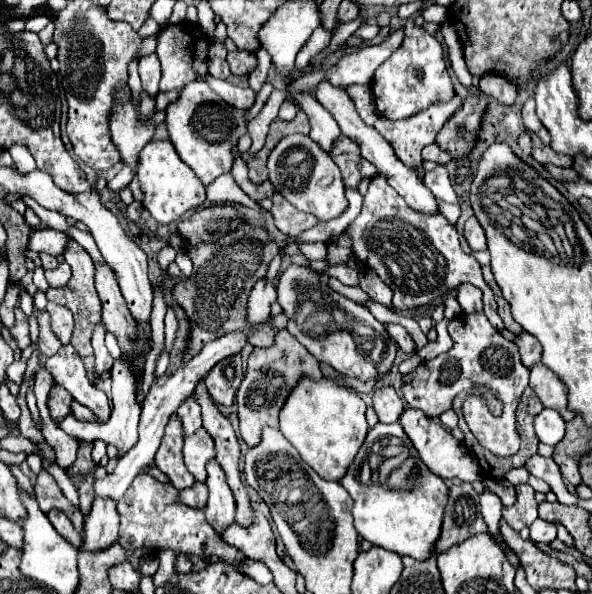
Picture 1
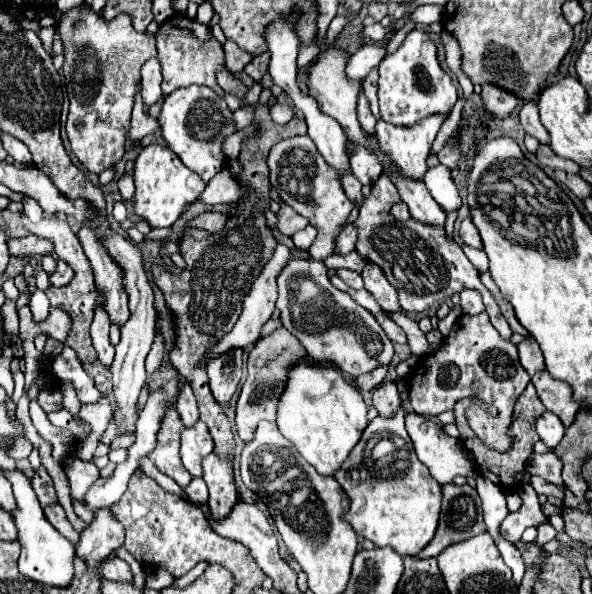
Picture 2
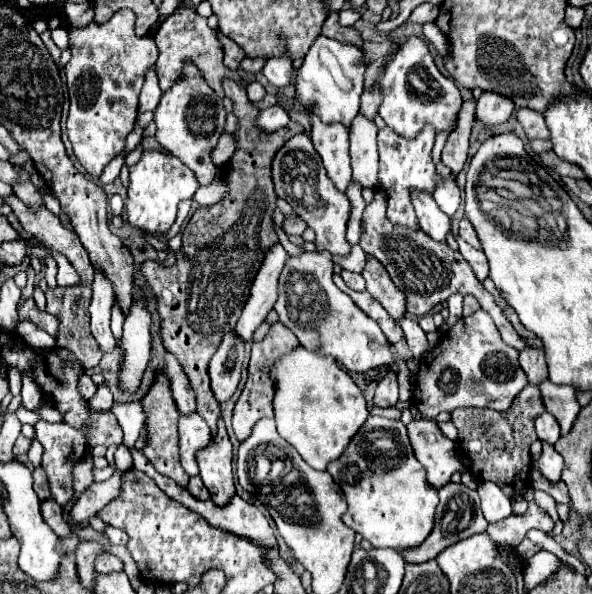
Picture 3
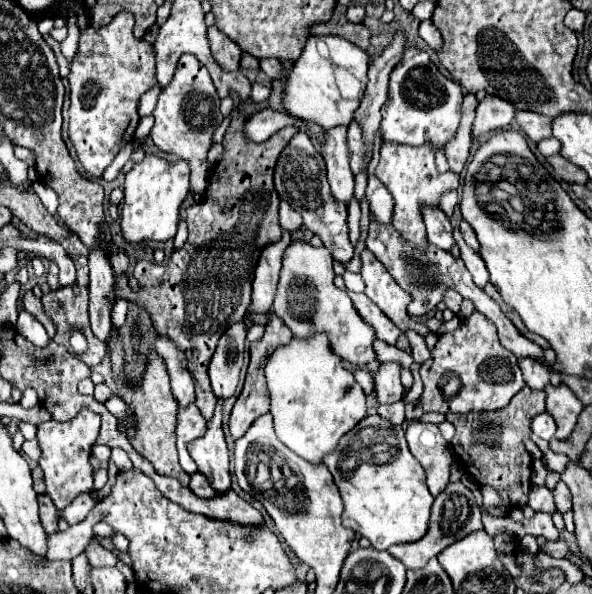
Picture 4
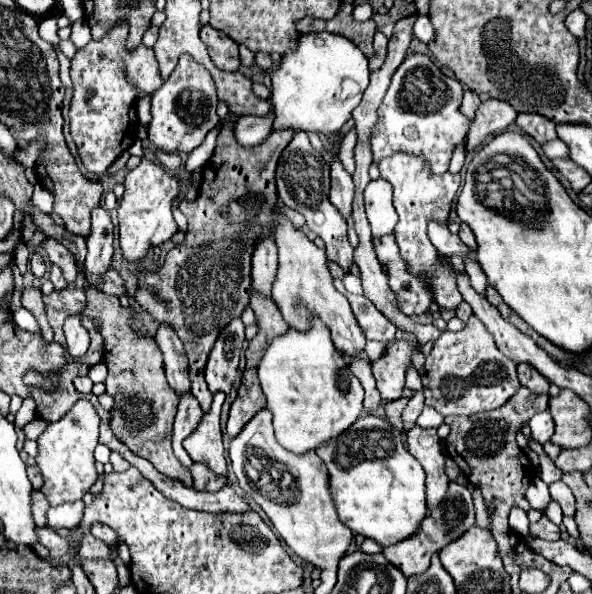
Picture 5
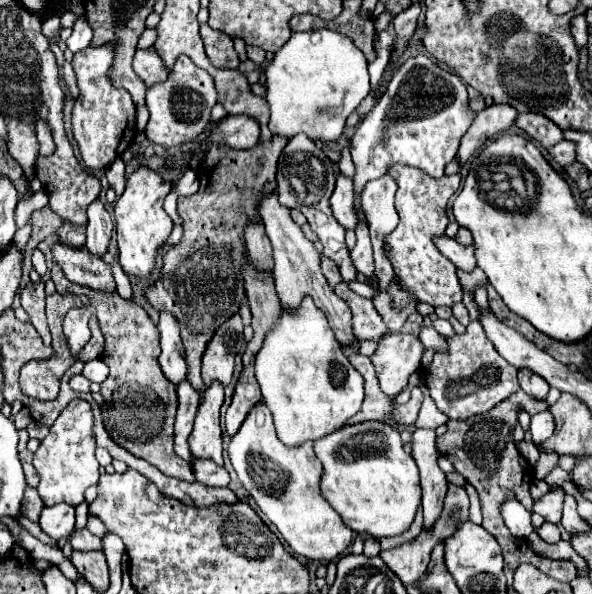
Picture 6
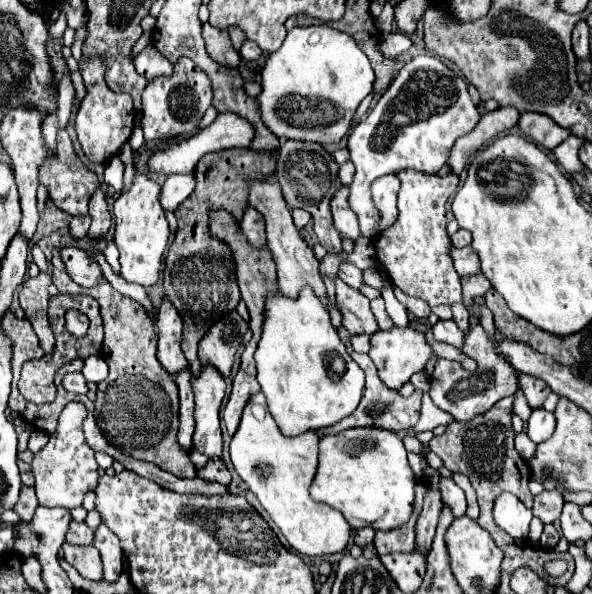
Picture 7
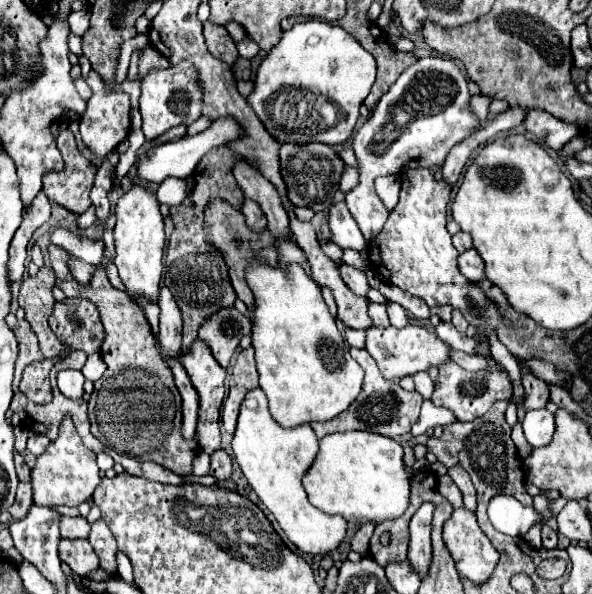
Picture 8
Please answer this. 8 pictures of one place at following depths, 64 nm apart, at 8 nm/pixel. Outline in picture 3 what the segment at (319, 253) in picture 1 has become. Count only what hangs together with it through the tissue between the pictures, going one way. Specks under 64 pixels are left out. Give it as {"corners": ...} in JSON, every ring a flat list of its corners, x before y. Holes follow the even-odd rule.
{"corners":[[298,134,290,138,274,156,272,160,272,182,276,188,276,194,284,198,292,210,306,220,306,224,316,232,316,252,330,252,344,256,350,252,350,246,346,242,346,222,350,218,350,200,344,192,336,190,332,180,326,174,326,168,320,160,320,154,316,152,312,140,308,134]]}

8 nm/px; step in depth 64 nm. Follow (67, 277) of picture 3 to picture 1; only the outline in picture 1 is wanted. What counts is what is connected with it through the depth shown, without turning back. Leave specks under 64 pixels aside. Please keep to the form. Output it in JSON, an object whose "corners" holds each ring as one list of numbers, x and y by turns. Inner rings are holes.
{"corners":[[63,262,58,269,45,271,45,277,52,288,62,288,70,280,70,266]]}

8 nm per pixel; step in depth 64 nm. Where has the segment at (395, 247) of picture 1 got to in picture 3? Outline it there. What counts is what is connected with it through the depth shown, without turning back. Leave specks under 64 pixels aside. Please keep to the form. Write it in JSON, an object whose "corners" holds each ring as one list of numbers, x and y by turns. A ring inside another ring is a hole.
{"corners":[[376,188,374,200,364,208,364,214,362,214,364,232,360,236,360,248,366,254,380,260,380,264,388,270,392,282,400,288,400,292,404,292,406,312,424,316,430,310,434,310,434,306,446,302,448,296,452,296,452,294,474,294,478,298,482,310,486,310,492,316,502,340,516,350,526,348,524,340,516,334,512,324,502,314,500,306,494,302,492,294,486,292,486,288,480,284,480,280,472,272,470,264,462,258,462,254,458,250,452,250,446,242,432,240,422,230,416,232,412,228,396,228,396,224,392,224,386,218,386,198,388,198,388,194,382,188]]}

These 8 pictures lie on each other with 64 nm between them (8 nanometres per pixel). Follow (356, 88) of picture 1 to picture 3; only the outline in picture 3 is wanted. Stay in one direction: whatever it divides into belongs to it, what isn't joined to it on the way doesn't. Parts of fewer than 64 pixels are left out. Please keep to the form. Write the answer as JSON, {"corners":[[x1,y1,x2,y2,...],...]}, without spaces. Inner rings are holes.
{"corners":[[358,114,350,130,350,156,352,156,352,176,364,188,378,186,378,148,376,148,378,126,366,116]]}

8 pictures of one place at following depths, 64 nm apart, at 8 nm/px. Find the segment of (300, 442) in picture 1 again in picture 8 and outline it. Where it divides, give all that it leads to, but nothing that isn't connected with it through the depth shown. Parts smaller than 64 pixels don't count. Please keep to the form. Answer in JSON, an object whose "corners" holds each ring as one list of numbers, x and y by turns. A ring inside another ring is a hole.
{"corners":[[254,260,246,272,248,286,256,296,256,308,250,310,252,346,256,348,260,388,270,402,272,418,284,428,296,428,300,424,332,420,340,412,348,410,352,400,360,394,364,370,356,364,356,360,352,360,348,344,344,344,344,338,336,328,336,320,322,298,320,286,308,278,300,264,292,264,286,274,280,268,270,268,268,264]]}

